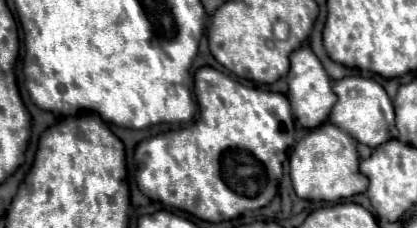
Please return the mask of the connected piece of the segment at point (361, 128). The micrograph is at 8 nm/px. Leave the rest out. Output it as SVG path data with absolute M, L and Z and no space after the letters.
M349 76L333 82L333 92L337 94L337 102L331 110L329 122L341 126L341 130L353 136L359 144L377 148L379 144L398 137L392 101L379 82L375 82L373 78Z

